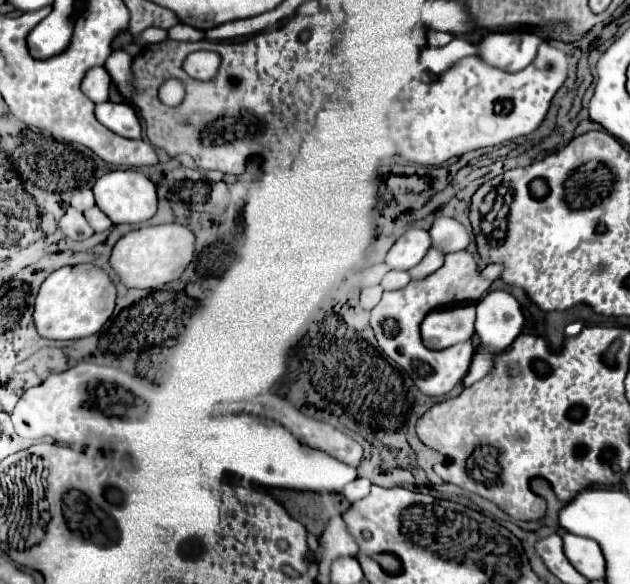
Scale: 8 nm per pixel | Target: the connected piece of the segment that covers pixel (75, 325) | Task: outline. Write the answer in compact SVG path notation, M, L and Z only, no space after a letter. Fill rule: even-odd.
M92 263L62 267L54 271L40 287L36 297L34 321L40 337L46 339L82 339L98 333L112 317L116 305L116 285L108 273Z

